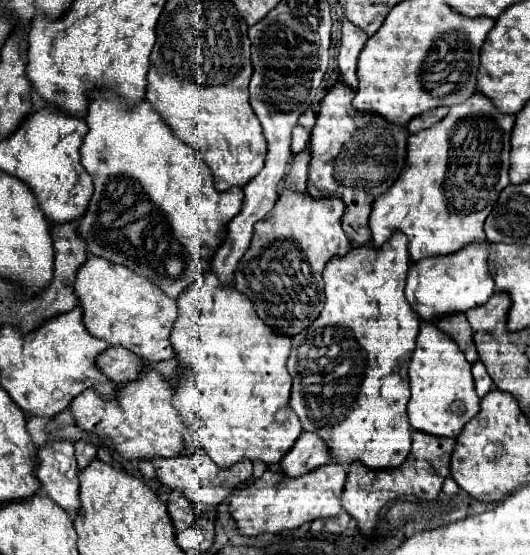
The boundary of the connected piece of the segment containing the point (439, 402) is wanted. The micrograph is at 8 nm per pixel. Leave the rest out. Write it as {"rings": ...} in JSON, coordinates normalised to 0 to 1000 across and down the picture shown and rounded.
{"rings":[[[794,584],[787,605],[787,627],[772,652],[772,685],[775,685],[775,721],[768,732],[768,746],[779,775],[813,782],[862,789],[877,764],[900,750],[908,717],[896,706],[896,688],[889,685],[889,656],[881,656],[874,634],[828,598],[821,584]]]}

